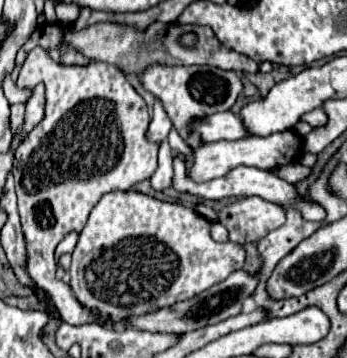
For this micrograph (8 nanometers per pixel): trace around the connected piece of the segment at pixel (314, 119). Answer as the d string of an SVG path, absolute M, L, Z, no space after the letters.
M313 109L311 113L305 113L301 117L301 121L307 121L311 127L319 127L319 125L327 123L327 115L323 113L323 109Z

